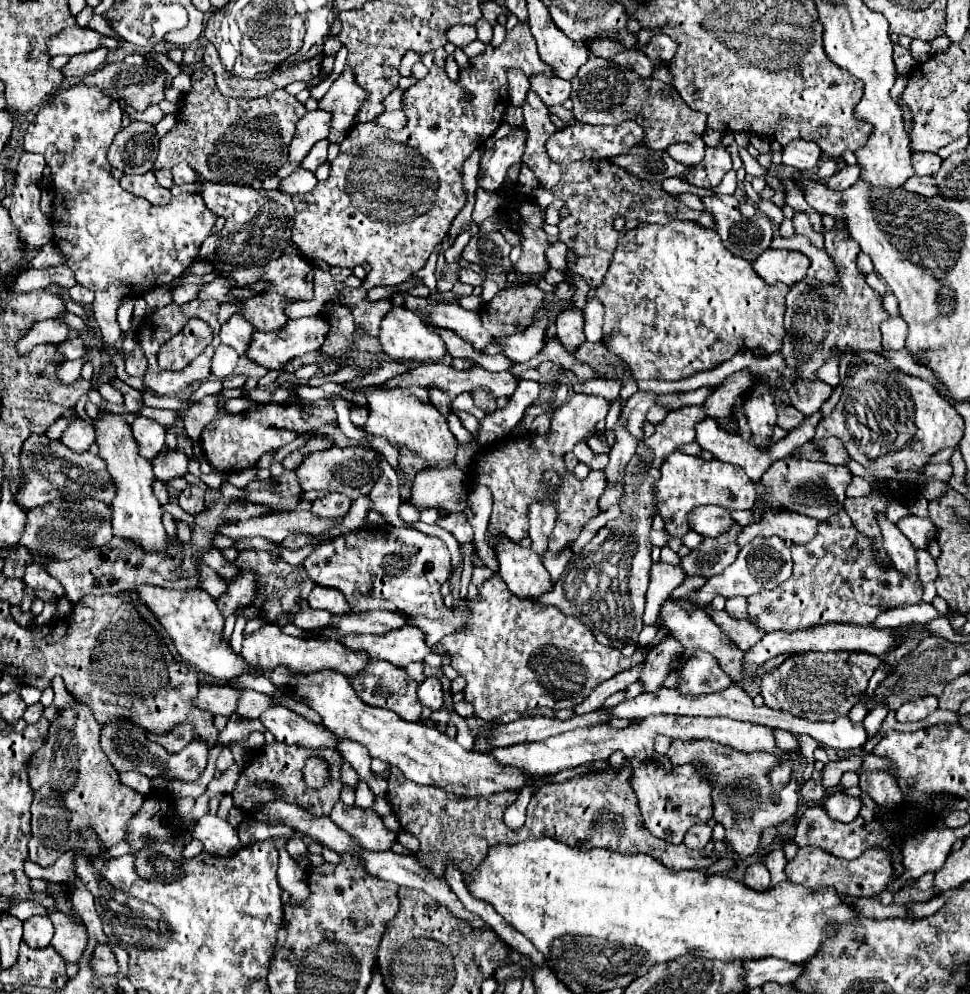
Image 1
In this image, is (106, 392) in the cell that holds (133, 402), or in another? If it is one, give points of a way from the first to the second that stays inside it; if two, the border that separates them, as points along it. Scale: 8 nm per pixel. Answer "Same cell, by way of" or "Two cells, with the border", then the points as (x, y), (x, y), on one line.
Two cells, with the border (109, 382), (112, 383), (124, 395), (123, 405)

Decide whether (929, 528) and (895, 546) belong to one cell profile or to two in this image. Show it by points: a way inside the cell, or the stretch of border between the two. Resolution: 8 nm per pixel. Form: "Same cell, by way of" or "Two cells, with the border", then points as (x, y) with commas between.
Two cells, with the border (896, 524), (899, 531), (902, 531), (902, 534), (910, 540), (911, 547), (914, 547), (915, 551), (917, 551)

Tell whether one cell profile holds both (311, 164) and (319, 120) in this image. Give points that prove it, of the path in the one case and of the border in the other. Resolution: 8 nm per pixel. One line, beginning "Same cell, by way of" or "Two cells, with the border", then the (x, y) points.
Two cells, with the border (300, 166), (302, 160), (314, 147), (314, 144), (317, 144), (320, 140), (327, 139)

